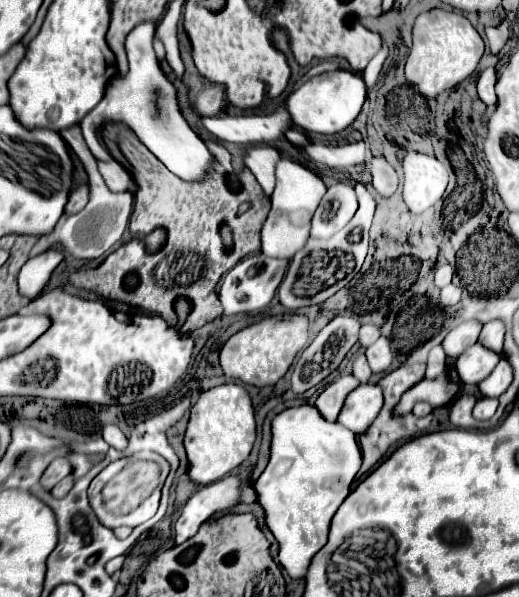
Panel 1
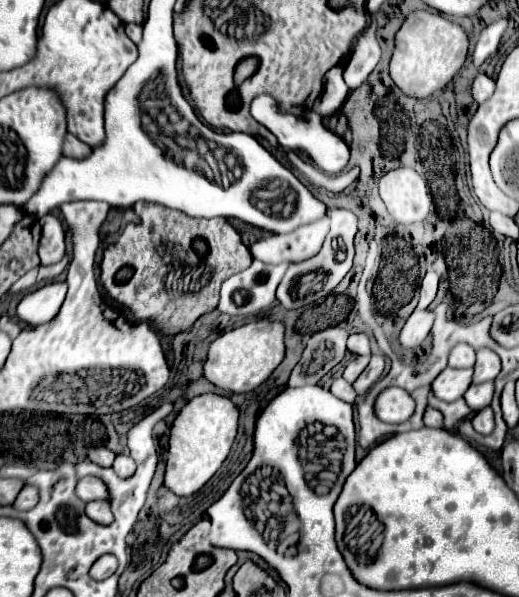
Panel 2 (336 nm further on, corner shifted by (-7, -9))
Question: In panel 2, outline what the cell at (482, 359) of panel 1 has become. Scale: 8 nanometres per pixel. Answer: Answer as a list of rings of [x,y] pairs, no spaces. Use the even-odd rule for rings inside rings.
[[[446,367],[432,383],[434,395],[442,401],[454,401],[464,397],[466,389],[472,385],[472,369],[450,369]]]

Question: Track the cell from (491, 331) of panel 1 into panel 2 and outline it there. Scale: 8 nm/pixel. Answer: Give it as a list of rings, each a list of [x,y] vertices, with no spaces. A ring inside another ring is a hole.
[[[478,349],[476,351],[476,365],[474,365],[474,383],[484,383],[484,381],[492,381],[496,379],[496,375],[500,373],[500,365],[502,361],[498,359],[498,355],[490,349]]]

